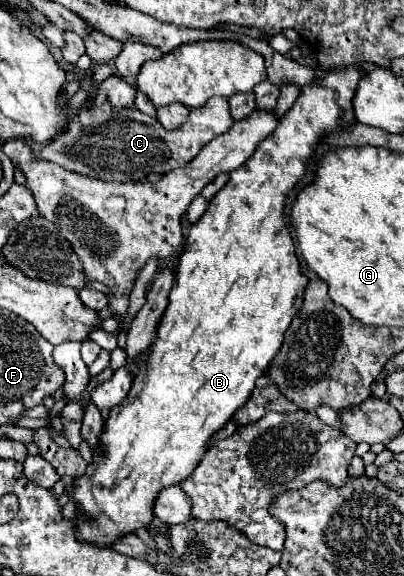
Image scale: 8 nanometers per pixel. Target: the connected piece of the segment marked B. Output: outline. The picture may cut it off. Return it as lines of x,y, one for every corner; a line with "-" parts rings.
350,66
350,68
332,70
332,72
322,72
316,84
304,86
300,96
298,96
298,100
294,102
294,106
286,112
284,118
280,118
278,128
268,138
264,138
258,144
256,152
248,158
248,162
244,166
240,166
234,172
230,172
228,184
208,202
208,210
204,212
204,216
190,228
190,234
186,238
186,250
184,250
184,254
178,260
176,280
174,280
174,286
172,286
170,296
168,296
170,304
168,304
168,308
166,308
166,312
164,312
164,316
162,316
162,320
160,320
160,324
156,328
156,338
154,338
152,346
144,354
140,354
140,362
142,364
140,364
140,370
138,370
136,378
132,378
132,388
130,388
128,396
124,398
122,404
118,404
118,406
114,406
110,410
110,416
104,422
102,442
98,446
100,450
94,452
94,460
88,464
86,474
74,478
72,496
76,498
76,504
78,504
78,512
74,516
76,540
94,544
98,548
112,548
112,542
116,542
116,538
124,538
124,534
130,534
130,532
134,534
138,528
148,528
152,518
154,518
154,502
156,502
160,490
166,488
166,486
176,486
176,484
180,486
196,470
196,466
200,464
200,458
204,458
204,454
210,448
212,436
218,434
230,422
232,414
240,406
244,406
244,402
248,400
248,394
252,394
252,386
256,384
256,378
260,378
260,374
266,372
270,360
280,350
284,332
288,330
294,314
300,310
302,300
304,300
304,288
308,284
308,278
302,276
298,258
294,254
294,242
292,242
290,228
288,228
286,218
284,218
284,200
286,200
286,194
294,188
294,184
304,174
306,162
308,162
314,146
318,144
320,136
324,132
330,132
330,130
338,128
338,126
344,126
344,124
348,126
348,124
352,124
356,120
354,118
354,110
352,110
352,96
354,96
354,90
358,86
358,80
360,80
360,68
358,66

